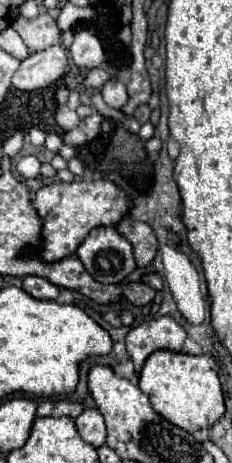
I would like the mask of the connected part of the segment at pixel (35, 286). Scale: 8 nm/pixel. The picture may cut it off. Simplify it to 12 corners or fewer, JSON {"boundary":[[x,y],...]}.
{"boundary":[[29,275],[23,289],[35,299],[57,299],[59,285]]}

